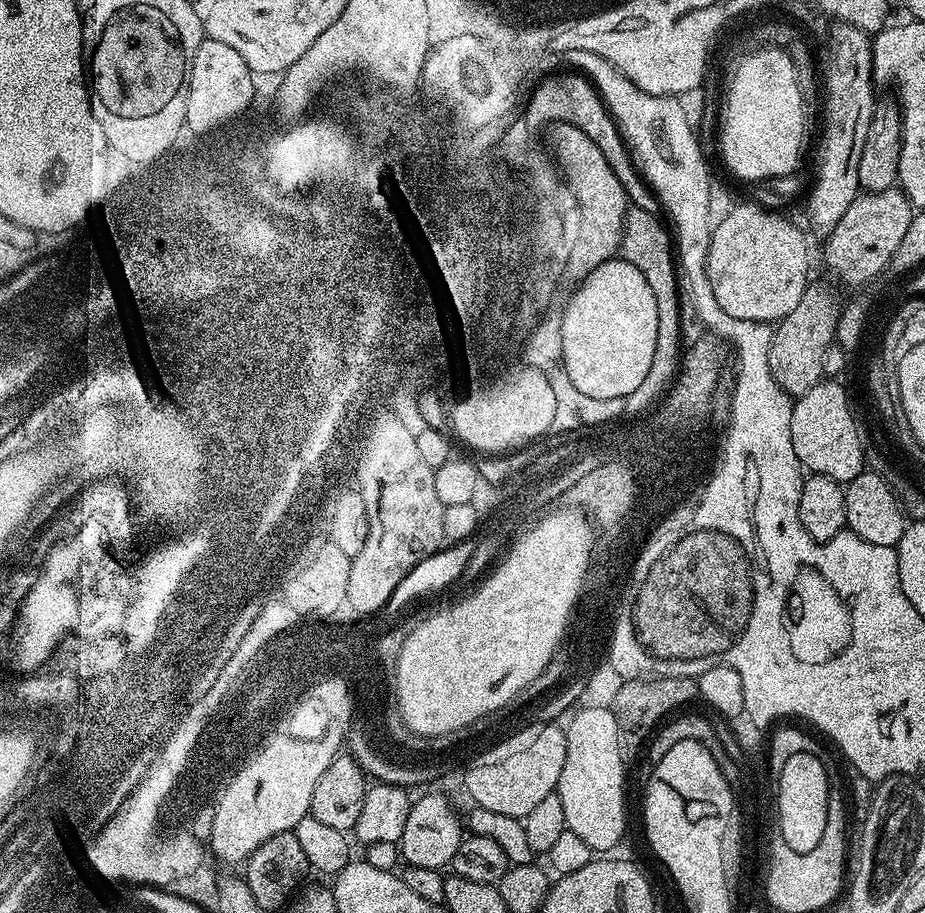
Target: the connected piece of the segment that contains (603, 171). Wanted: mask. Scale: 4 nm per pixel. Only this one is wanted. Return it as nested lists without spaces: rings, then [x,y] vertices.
[[[558,124],[553,130],[550,139],[562,149],[564,168],[568,168],[568,176],[572,176],[572,184],[576,184],[576,190],[580,192],[580,204],[588,204],[584,210],[584,236],[588,236],[585,251],[597,253],[603,260],[615,257],[622,248],[630,207],[626,190],[618,182],[605,155],[582,130],[568,124]]]

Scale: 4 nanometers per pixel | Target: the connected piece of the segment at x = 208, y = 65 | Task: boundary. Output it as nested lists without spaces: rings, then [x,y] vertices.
[[[203,39],[192,59],[192,66],[188,69],[188,97],[186,98],[186,124],[193,128],[196,134],[212,134],[224,128],[229,122],[242,117],[252,108],[252,95],[254,94],[250,76],[252,69],[246,66],[242,54],[231,46],[226,46],[217,40]]]

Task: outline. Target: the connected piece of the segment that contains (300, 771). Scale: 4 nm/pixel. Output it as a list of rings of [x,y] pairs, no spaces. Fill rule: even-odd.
[[[280,740],[280,744],[272,744],[260,760],[252,760],[240,772],[239,779],[235,780],[232,787],[225,793],[223,800],[214,800],[214,822],[213,832],[210,839],[212,852],[220,860],[228,864],[243,865],[262,842],[274,838],[283,832],[293,831],[302,818],[309,815],[312,810],[312,799],[314,798],[314,786],[318,778],[326,770],[326,766],[338,754],[335,743],[325,744],[296,744],[296,740]]]

